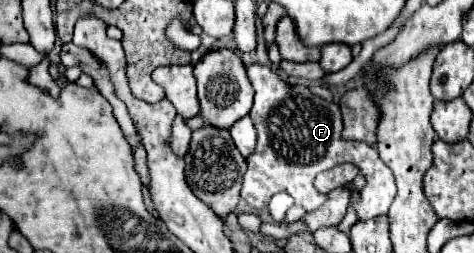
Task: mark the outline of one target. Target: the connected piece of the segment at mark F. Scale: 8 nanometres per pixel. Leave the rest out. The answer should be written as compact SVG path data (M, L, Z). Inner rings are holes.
M264 64L248 66L248 78L254 86L250 118L258 132L258 144L246 158L248 170L242 184L242 200L246 204L256 210L264 210L274 194L286 192L294 198L296 206L302 206L308 212L316 210L322 206L326 196L314 190L314 176L342 162L352 162L360 168L360 174L366 176L366 186L360 190L360 204L356 208L360 220L386 214L396 194L394 174L380 160L374 146L342 138L342 114L338 104L312 94L304 84L288 84L276 70Z

